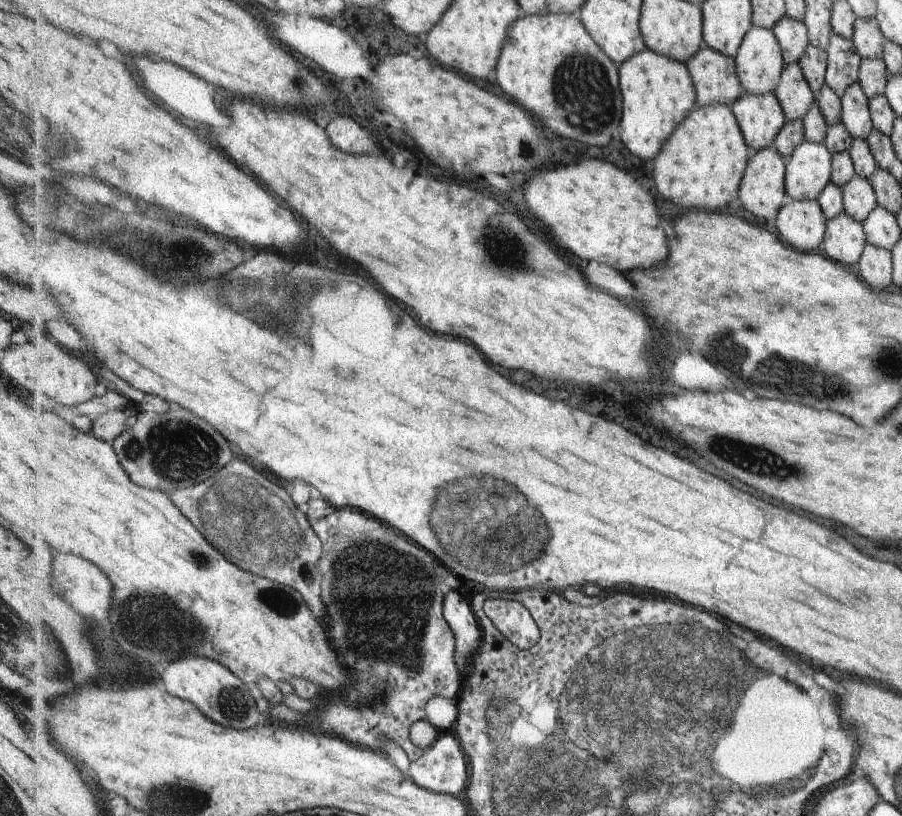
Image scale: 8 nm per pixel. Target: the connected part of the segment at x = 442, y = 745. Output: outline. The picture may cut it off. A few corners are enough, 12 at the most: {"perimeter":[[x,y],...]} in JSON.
{"perimeter":[[454,731],[410,761],[418,785],[463,795],[470,763]]}

